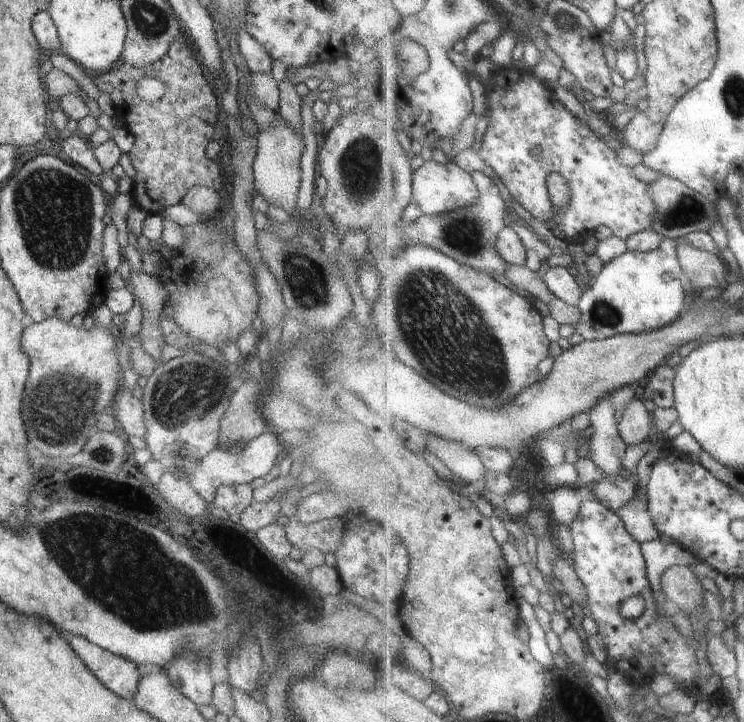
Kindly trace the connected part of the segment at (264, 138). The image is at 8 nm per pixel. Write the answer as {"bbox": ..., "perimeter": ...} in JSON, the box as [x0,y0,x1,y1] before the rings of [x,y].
{"bbox":[253,116,304,214],"perimeter":[[[280,116],[274,127],[258,132],[257,155],[253,162],[253,188],[255,195],[260,194],[272,206],[282,208],[292,214],[296,210],[296,201],[300,188],[300,157],[304,150],[302,134],[298,135]]]}

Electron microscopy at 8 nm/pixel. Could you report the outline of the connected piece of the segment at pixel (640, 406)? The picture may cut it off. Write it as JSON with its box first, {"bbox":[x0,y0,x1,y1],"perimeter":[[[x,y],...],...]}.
{"bbox":[619,400,654,446],"perimeter":[[[632,400],[624,410],[624,415],[619,423],[623,439],[630,446],[642,444],[650,438],[654,428],[652,407],[645,402]]]}

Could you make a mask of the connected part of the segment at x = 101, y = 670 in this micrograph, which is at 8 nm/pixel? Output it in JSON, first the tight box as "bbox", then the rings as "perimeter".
{"bbox":[60,632,142,703],"perimeter":[[[60,632],[63,639],[72,644],[76,656],[94,673],[94,676],[110,692],[134,703],[138,683],[142,678],[137,665],[123,656],[115,655],[109,650],[71,632]]]}

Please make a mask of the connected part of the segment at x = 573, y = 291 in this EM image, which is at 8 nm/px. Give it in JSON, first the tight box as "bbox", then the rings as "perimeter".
{"bbox":[544,267,585,306],"perimeter":[[[567,267],[549,268],[544,276],[545,284],[556,296],[572,306],[579,306],[585,292],[578,284],[575,276],[568,272]]]}

